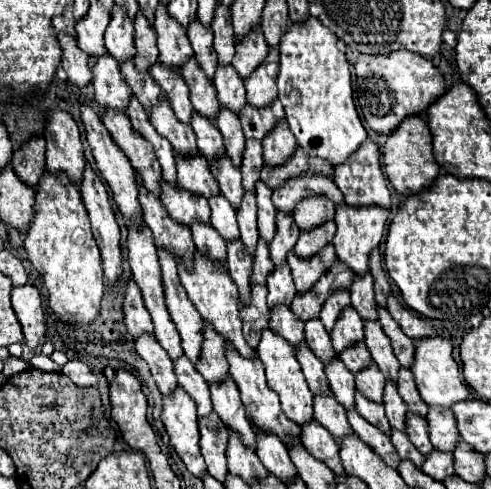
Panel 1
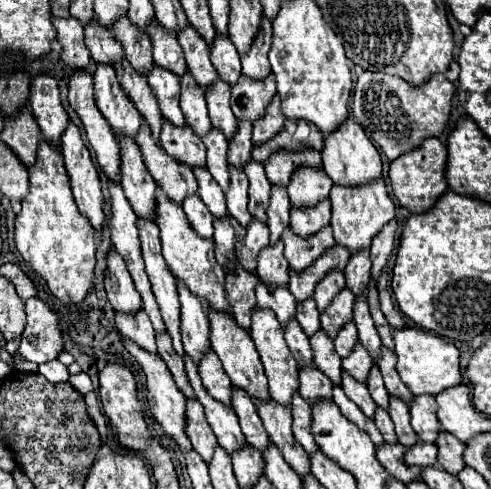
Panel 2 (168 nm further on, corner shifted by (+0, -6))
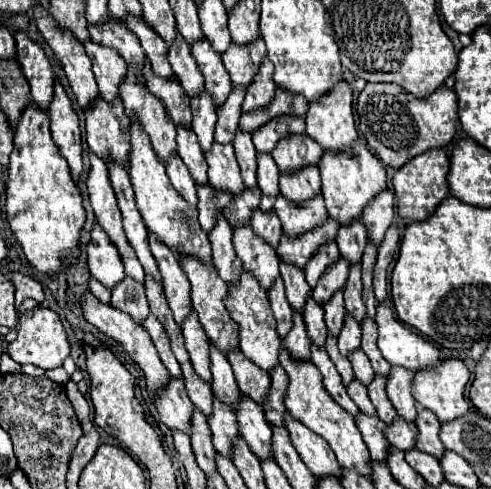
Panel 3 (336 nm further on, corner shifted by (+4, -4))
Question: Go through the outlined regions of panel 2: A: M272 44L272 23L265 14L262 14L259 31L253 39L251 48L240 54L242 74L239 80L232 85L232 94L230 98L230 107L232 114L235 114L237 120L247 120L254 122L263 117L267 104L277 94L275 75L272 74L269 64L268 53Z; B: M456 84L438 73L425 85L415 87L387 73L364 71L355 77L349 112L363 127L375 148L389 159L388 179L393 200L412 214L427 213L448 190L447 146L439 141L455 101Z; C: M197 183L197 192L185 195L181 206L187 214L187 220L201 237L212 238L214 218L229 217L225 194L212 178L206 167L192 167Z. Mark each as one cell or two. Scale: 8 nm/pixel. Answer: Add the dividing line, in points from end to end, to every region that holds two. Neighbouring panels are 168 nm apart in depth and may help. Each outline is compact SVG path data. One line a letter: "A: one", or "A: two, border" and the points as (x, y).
A: two, border (271, 73), (269, 72), (261, 78), (253, 78), (242, 74)
B: two, border (437, 138), (426, 138), (417, 148), (401, 154), (391, 162)
C: two, border (197, 192), (206, 204), (207, 210), (214, 217)

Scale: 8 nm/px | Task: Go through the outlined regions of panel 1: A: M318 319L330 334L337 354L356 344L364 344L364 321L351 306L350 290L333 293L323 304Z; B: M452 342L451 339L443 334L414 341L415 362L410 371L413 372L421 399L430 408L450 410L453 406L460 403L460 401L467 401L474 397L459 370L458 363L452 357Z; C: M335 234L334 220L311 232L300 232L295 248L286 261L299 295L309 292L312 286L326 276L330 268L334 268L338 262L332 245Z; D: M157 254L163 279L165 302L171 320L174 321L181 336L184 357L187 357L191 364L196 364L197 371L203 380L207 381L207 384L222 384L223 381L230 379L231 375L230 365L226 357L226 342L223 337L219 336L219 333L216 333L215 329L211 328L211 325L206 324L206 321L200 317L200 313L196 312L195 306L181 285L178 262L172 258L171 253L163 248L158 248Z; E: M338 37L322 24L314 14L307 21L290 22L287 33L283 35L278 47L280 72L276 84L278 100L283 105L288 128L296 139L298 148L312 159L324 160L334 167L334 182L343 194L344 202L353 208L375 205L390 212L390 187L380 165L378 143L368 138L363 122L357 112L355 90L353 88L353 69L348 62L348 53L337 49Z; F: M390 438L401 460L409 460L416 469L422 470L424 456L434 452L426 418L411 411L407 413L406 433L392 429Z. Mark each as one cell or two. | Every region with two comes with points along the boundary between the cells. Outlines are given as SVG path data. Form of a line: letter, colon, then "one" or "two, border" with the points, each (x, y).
A: two, border (350, 306), (338, 317), (330, 333)
B: one
C: two, border (331, 244), (327, 244), (309, 260), (299, 259), (293, 251)
D: two, border (206, 324), (202, 329), (202, 349), (197, 364)
E: two, border (368, 138), (342, 163), (334, 168)
F: two, border (407, 433), (410, 442), (424, 455)

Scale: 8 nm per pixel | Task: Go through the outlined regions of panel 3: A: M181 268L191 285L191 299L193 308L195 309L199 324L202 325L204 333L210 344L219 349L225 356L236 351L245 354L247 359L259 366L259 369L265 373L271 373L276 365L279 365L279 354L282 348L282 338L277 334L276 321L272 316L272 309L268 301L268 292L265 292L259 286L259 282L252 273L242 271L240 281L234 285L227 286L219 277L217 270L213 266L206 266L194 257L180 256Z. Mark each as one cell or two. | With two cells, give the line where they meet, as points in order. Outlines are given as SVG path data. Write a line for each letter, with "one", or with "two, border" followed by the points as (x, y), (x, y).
A: two, border (229, 286), (225, 303), (230, 316), (239, 326), (239, 350)

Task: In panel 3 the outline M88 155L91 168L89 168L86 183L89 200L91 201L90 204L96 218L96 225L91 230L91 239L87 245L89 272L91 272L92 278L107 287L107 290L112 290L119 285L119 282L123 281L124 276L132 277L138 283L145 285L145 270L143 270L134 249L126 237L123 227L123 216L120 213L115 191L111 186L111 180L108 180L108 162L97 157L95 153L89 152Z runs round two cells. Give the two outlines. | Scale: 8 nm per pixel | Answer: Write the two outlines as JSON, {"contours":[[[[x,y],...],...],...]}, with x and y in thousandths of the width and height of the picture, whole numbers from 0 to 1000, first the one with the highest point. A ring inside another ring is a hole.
{"contours":[[[[181,311],[183,342],[179,362],[175,366],[181,409],[185,411],[185,423],[193,434],[196,458],[200,458],[214,476],[218,476],[222,489],[230,495],[230,501],[240,509],[242,524],[246,526],[253,542],[257,564],[273,569],[281,579],[295,583],[297,560],[295,552],[287,544],[283,530],[277,526],[273,509],[263,499],[263,491],[257,485],[251,464],[251,442],[244,436],[240,411],[236,409],[234,391],[226,380],[226,368],[220,368],[220,331],[210,329],[193,317],[193,313]]],[[[200,458],[185,470],[177,536],[187,569],[218,587],[218,593],[234,589],[257,564],[240,509]]]]}

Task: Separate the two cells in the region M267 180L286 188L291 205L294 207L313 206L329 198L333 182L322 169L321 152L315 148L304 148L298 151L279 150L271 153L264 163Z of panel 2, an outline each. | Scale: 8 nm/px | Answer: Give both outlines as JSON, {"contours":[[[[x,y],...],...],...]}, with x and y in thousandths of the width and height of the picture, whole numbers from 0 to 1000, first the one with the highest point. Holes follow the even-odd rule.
{"contours":[[[[619,303],[595,311],[568,307],[552,313],[538,333],[544,368],[576,384],[582,384],[593,368],[597,350],[615,339],[656,344],[654,311],[642,303]]],[[[615,339],[597,350],[582,391],[595,421],[637,421],[670,405],[678,378],[660,346]]]]}

